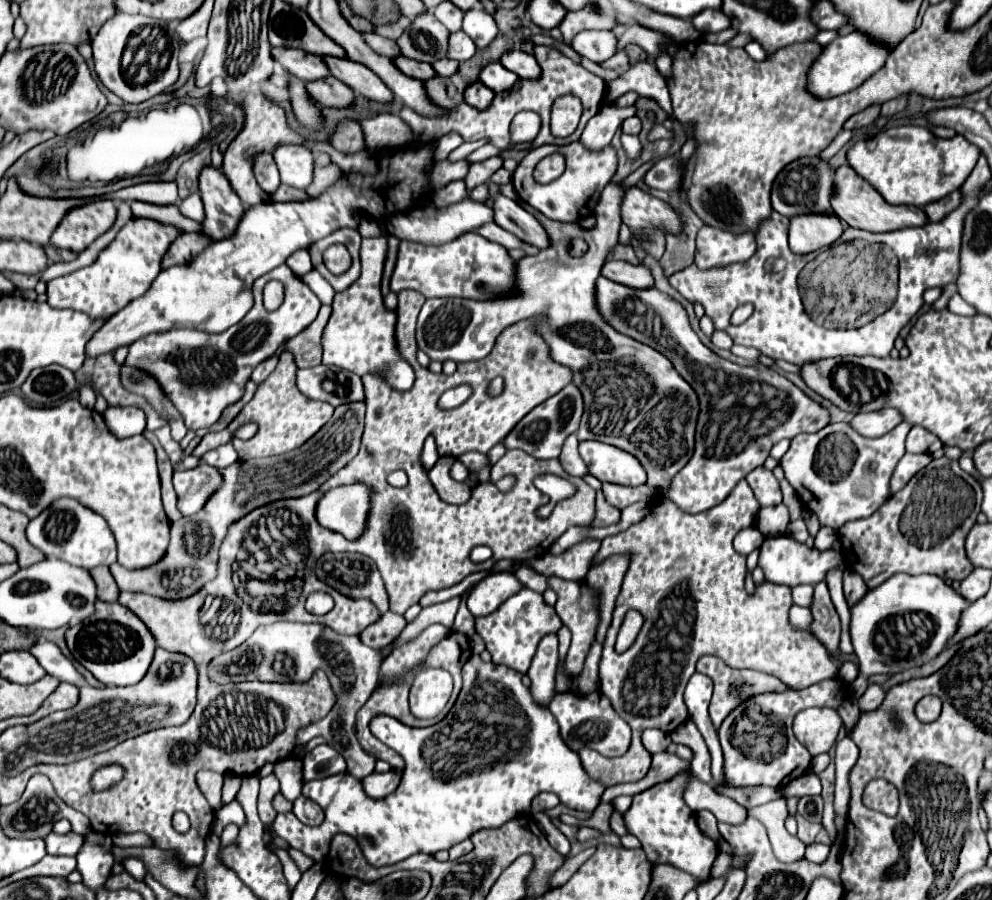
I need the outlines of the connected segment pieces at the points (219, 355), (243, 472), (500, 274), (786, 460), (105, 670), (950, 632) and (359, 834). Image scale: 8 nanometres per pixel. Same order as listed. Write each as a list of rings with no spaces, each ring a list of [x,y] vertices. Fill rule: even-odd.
[[[280,265],[254,281],[256,301],[244,319],[224,333],[204,333],[194,329],[174,329],[166,333],[152,333],[130,345],[124,365],[146,371],[160,385],[162,393],[180,411],[188,431],[214,425],[222,411],[242,399],[246,383],[258,363],[274,355],[286,339],[310,325],[320,309],[320,299],[310,287],[298,279],[288,265]],[[270,281],[282,281],[284,301],[276,311],[266,311],[262,303],[262,289]]]
[[[364,403],[340,405],[336,407],[332,419],[302,447],[284,455],[266,457],[266,459],[248,459],[222,469],[220,473],[224,475],[224,487],[220,487],[220,491],[216,491],[216,495],[208,499],[206,507],[192,517],[182,517],[180,521],[172,523],[170,547],[160,563],[140,571],[128,571],[118,563],[110,567],[120,591],[148,593],[164,599],[164,595],[190,597],[194,589],[198,587],[202,589],[208,581],[216,577],[218,549],[224,537],[228,535],[230,525],[234,525],[244,515],[248,515],[250,511],[262,505],[314,493],[334,473],[346,467],[352,457],[358,455],[364,433],[364,409],[366,409]]]
[[[468,231],[438,247],[402,241],[390,287],[396,293],[402,289],[416,289],[424,297],[496,301],[516,291],[516,261],[500,243],[488,241],[476,231]]]
[[[902,421],[890,433],[878,439],[862,437],[852,429],[850,423],[828,423],[824,429],[816,433],[800,433],[790,441],[790,449],[780,459],[786,479],[796,489],[804,507],[814,511],[820,519],[820,525],[828,525],[832,529],[840,529],[846,521],[870,517],[876,509],[882,507],[886,499],[890,499],[890,477],[904,457],[904,441],[910,423]],[[830,465],[836,465],[834,471],[842,469],[842,465],[852,465],[850,471],[842,475],[832,475]]]
[[[96,601],[96,611],[78,627],[66,631],[66,643],[74,659],[80,661],[104,685],[136,685],[150,669],[154,659],[156,641],[142,619],[136,619],[120,603]]]
[[[898,573],[880,587],[870,589],[862,601],[850,609],[850,635],[854,653],[858,657],[860,680],[850,685],[850,694],[856,699],[860,698],[868,688],[867,679],[872,675],[898,673],[932,661],[958,631],[958,623],[966,605],[968,601],[942,577],[928,573]],[[906,613],[912,613],[918,619],[916,625],[902,625]]]
[[[472,655],[468,663],[462,669],[464,685],[458,695],[456,705],[450,709],[450,713],[432,727],[408,727],[394,717],[388,715],[376,715],[370,721],[370,731],[376,739],[380,739],[384,745],[400,753],[406,761],[406,769],[402,773],[402,781],[394,793],[390,793],[384,799],[372,799],[364,793],[362,783],[348,775],[340,773],[336,777],[326,777],[318,781],[308,781],[304,785],[304,797],[316,801],[322,811],[326,813],[326,819],[318,827],[308,827],[300,823],[292,813],[280,813],[270,823],[266,833],[278,835],[284,841],[290,843],[290,847],[300,849],[302,853],[310,855],[314,861],[322,861],[328,855],[330,841],[336,833],[348,833],[354,835],[354,839],[360,843],[360,849],[364,851],[364,857],[370,865],[382,867],[382,865],[394,865],[398,861],[404,861],[406,857],[414,853],[430,853],[434,855],[440,849],[450,849],[452,845],[468,839],[474,831],[486,829],[486,827],[500,827],[508,819],[514,819],[518,815],[530,813],[530,803],[536,793],[550,791],[556,793],[560,803],[564,803],[570,809],[592,813],[594,807],[600,801],[600,795],[604,791],[602,783],[594,783],[590,779],[580,763],[580,757],[570,751],[558,733],[558,723],[552,717],[552,713],[546,707],[540,707],[532,703],[532,695],[528,687],[522,683],[522,673],[504,665],[496,663],[484,663],[478,655]],[[458,743],[474,743],[468,745],[466,753],[480,753],[480,757],[490,749],[494,757],[488,761],[482,757],[482,761],[476,761],[476,767],[472,769],[470,757],[468,761],[460,763],[458,769]]]

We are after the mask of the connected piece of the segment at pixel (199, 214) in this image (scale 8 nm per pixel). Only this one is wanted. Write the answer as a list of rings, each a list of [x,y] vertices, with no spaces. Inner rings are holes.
[[[194,193],[192,197],[186,197],[182,203],[180,203],[180,211],[184,211],[184,215],[196,219],[196,221],[202,221],[204,219],[204,205],[202,205],[202,197],[198,193]]]

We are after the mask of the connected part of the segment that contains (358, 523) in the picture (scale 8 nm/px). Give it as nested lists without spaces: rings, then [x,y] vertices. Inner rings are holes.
[[[356,483],[328,491],[318,503],[320,525],[339,532],[350,540],[363,533],[370,503],[370,487]]]

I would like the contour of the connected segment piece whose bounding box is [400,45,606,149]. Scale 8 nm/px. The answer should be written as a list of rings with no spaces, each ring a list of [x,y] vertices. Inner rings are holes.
[[[538,45],[538,47],[534,49],[534,57],[536,57],[536,61],[538,61],[540,67],[542,67],[540,79],[528,79],[528,81],[518,79],[518,83],[516,83],[512,89],[496,95],[496,99],[492,101],[492,107],[488,107],[488,111],[478,111],[478,109],[474,109],[472,105],[462,103],[460,107],[450,109],[448,115],[444,115],[444,117],[424,117],[424,115],[418,115],[416,111],[412,111],[410,107],[404,105],[404,107],[400,109],[400,119],[412,129],[414,137],[416,137],[418,141],[422,141],[422,143],[430,143],[430,141],[434,141],[434,139],[438,139],[438,137],[442,137],[442,135],[446,135],[446,133],[450,133],[450,131],[456,131],[456,133],[460,133],[460,135],[464,137],[464,141],[488,139],[490,145],[494,145],[494,147],[498,147],[498,149],[506,149],[508,143],[510,143],[508,127],[510,127],[510,121],[514,119],[514,115],[520,113],[520,111],[534,111],[534,113],[538,113],[540,119],[542,119],[540,135],[532,141],[532,145],[520,145],[520,147],[516,147],[516,149],[540,147],[540,145],[544,145],[544,143],[572,143],[572,141],[578,141],[582,129],[584,129],[586,123],[588,123],[588,119],[592,119],[592,117],[598,113],[598,109],[600,109],[600,103],[602,103],[602,99],[604,99],[606,83],[604,83],[598,75],[586,71],[580,63],[574,63],[572,59],[568,59],[568,57],[566,57],[564,53],[560,53],[556,47]],[[562,95],[576,95],[576,97],[582,101],[582,107],[584,107],[582,121],[580,121],[578,129],[576,129],[570,137],[566,137],[566,139],[554,137],[554,135],[550,133],[550,109],[552,109],[552,103],[554,103],[558,97],[562,97]]]

